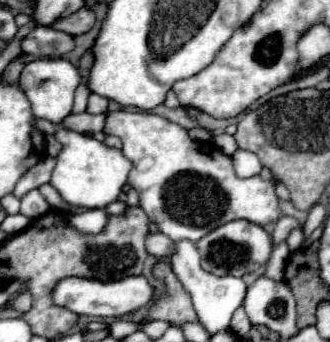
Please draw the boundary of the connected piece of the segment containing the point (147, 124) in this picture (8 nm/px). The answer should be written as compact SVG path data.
M113 112L109 114L105 134L115 134L123 140L123 154L133 162L129 184L139 192L141 208L145 210L147 218L155 224L179 224L179 234L189 234L193 242L209 234L209 230L215 230L231 220L245 218L253 224L265 226L281 216L277 194L271 182L265 182L261 176L237 178L227 154L223 154L211 142L191 140L187 130L175 122L143 112Z

